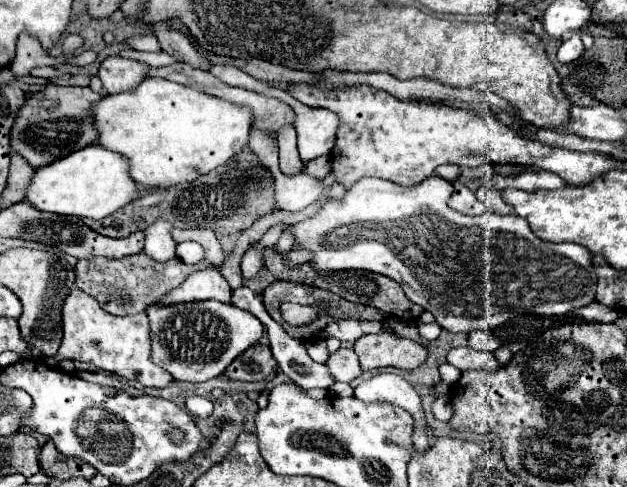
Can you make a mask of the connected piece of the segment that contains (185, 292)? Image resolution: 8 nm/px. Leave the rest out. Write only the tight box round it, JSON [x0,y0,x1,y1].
[162,269,232,305]

